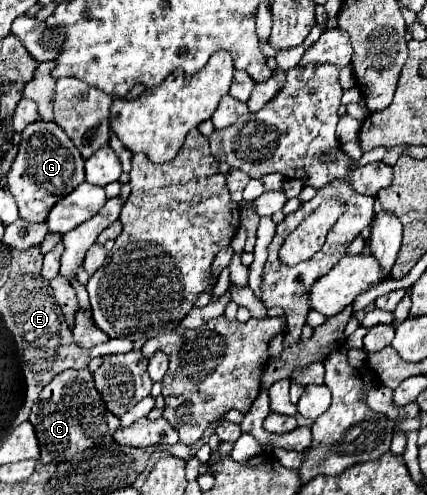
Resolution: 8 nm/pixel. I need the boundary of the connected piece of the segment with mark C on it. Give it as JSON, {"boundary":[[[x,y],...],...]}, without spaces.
{"boundary":[[[68,369],[56,375],[32,405],[30,423],[36,429],[44,463],[62,463],[88,447],[108,443],[112,441],[112,433],[120,427],[120,419],[106,409],[88,369]]]}

